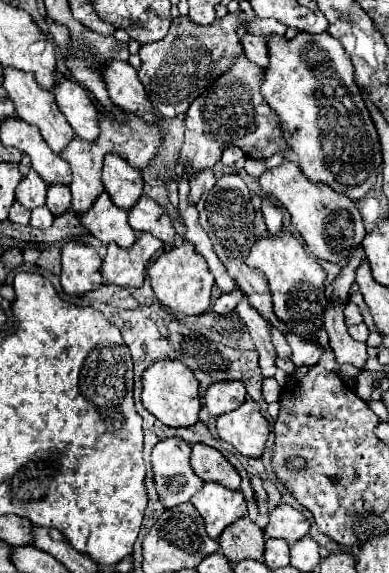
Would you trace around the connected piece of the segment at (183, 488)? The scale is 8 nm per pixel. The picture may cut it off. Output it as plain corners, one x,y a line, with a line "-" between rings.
165,438
151,452
151,466
159,500
165,508
189,502
203,486
203,480
189,466
191,446
181,438

